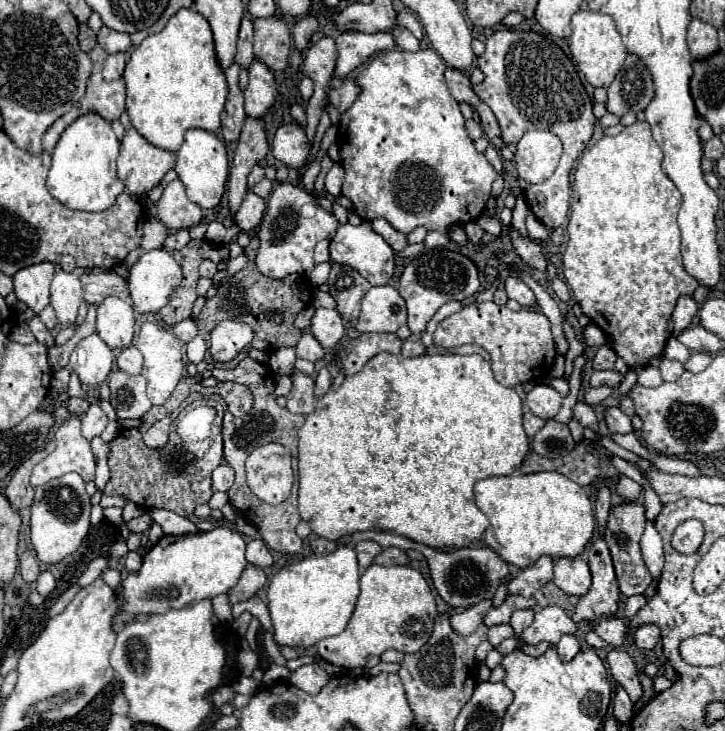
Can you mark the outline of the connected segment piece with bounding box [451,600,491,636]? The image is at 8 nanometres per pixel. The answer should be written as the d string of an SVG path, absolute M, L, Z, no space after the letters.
M483 600L481 604L475 604L463 612L451 614L451 628L461 636L473 634L477 626L483 622L483 616L487 614L489 608L491 608L491 600Z

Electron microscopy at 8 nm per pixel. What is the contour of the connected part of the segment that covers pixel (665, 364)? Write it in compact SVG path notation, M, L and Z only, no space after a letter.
M665 358L665 360L661 362L659 372L661 372L661 376L663 376L665 382L673 382L673 380L677 380L677 378L685 372L685 368L683 368L681 362L677 362L677 360L667 360L667 358Z

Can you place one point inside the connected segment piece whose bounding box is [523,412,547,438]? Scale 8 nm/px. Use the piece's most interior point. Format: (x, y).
(531, 423)

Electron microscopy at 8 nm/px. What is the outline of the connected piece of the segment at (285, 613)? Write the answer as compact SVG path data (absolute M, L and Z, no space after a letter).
M341 546L331 554L303 558L281 568L267 588L267 606L273 622L275 644L311 648L323 638L341 634L353 614L357 596L359 568L353 546Z

